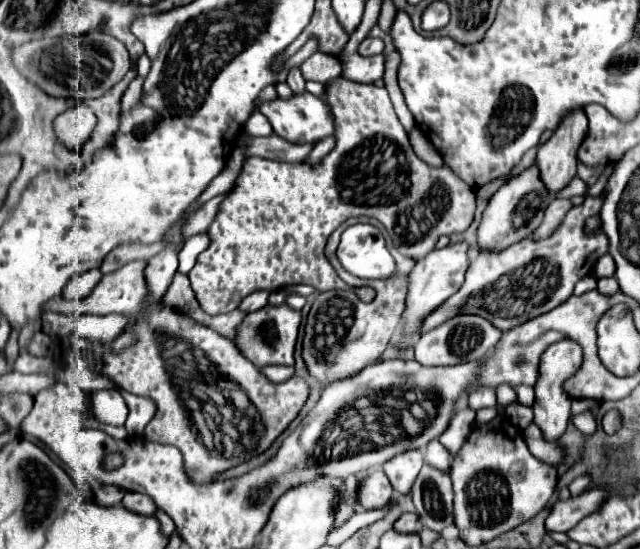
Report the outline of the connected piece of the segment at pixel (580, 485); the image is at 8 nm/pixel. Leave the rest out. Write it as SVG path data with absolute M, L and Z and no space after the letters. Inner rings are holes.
M590 472L576 476L576 478L572 480L572 484L570 484L570 492L572 492L574 496L582 494L582 492L584 492L584 490L590 486L590 480L592 480L592 474L590 474Z

